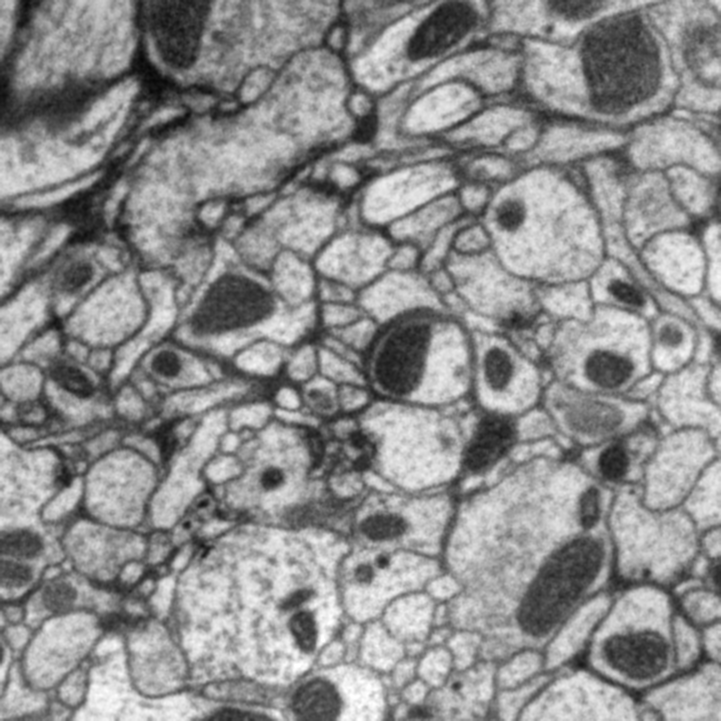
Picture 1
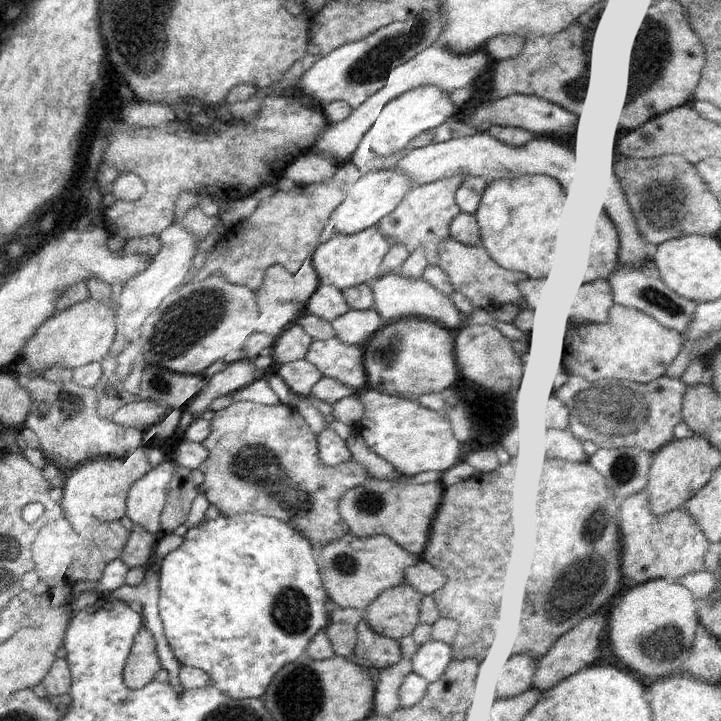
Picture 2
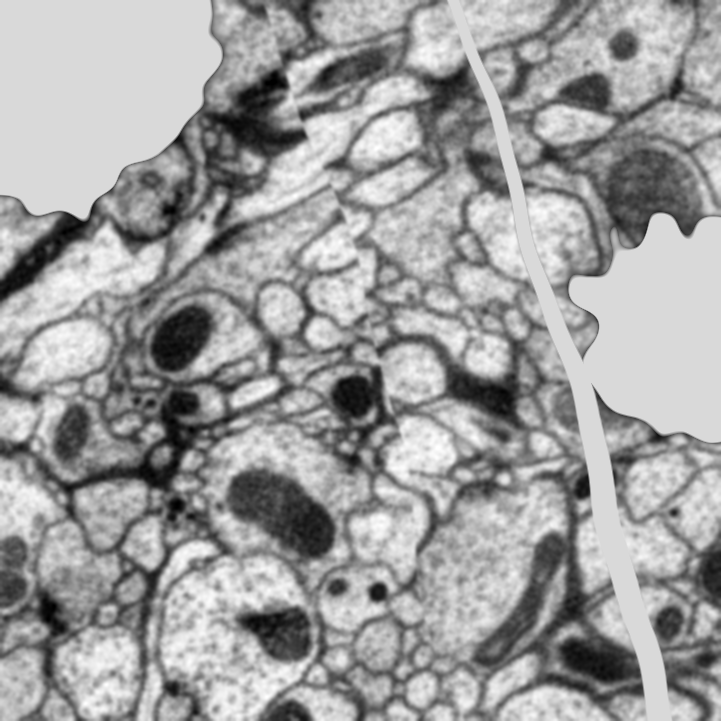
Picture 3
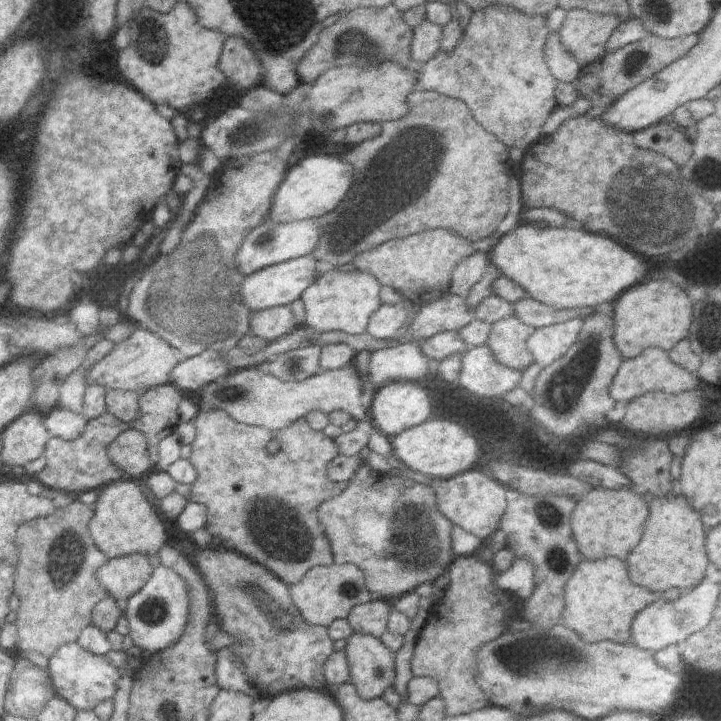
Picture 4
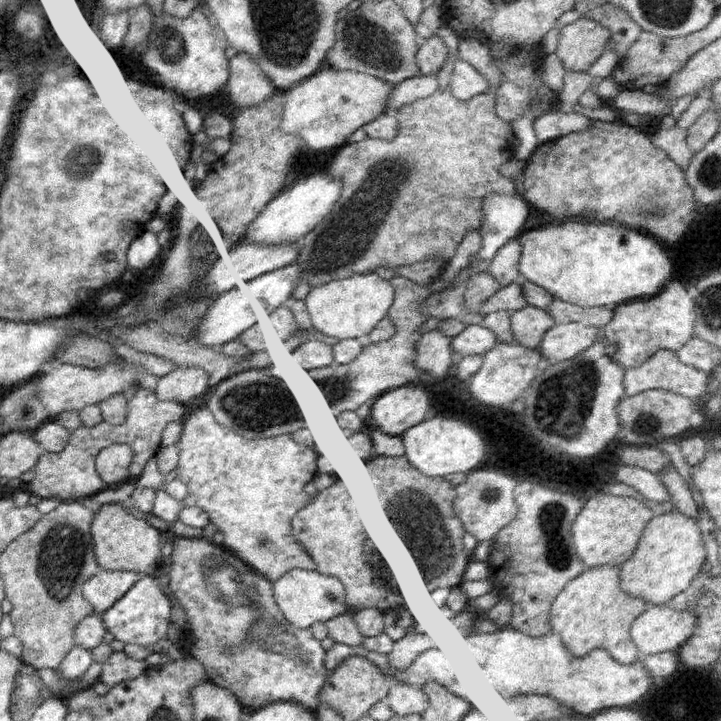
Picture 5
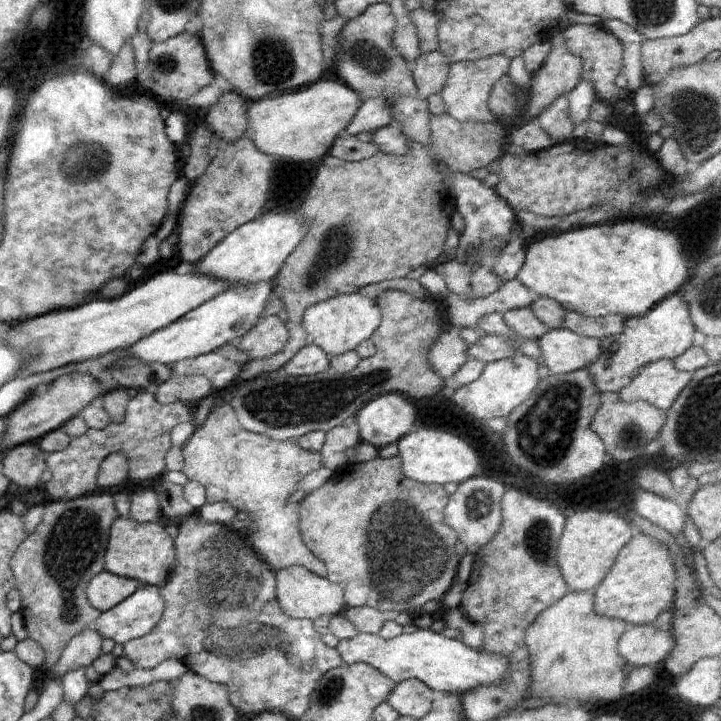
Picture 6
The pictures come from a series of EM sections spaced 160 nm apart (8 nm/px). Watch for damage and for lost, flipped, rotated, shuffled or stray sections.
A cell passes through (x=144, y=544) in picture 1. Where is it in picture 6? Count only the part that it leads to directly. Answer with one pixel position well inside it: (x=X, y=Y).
(x=52, y=569)

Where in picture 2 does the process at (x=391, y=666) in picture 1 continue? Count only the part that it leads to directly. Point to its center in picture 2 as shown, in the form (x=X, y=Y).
(x=383, y=652)

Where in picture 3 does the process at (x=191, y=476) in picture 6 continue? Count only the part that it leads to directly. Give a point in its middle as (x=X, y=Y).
(x=271, y=472)

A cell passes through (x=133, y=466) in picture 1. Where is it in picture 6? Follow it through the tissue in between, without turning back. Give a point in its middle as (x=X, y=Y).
(x=142, y=551)

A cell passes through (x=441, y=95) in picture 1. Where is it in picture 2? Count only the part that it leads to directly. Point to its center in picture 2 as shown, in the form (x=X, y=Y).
(x=422, y=110)

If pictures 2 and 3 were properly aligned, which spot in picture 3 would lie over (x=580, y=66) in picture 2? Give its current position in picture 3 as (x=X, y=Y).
(x=597, y=69)

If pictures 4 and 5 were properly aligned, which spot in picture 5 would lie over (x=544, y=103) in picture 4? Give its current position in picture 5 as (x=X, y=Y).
(x=550, y=99)

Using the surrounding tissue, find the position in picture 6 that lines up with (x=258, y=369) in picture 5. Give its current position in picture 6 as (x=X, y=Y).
(x=265, y=365)

